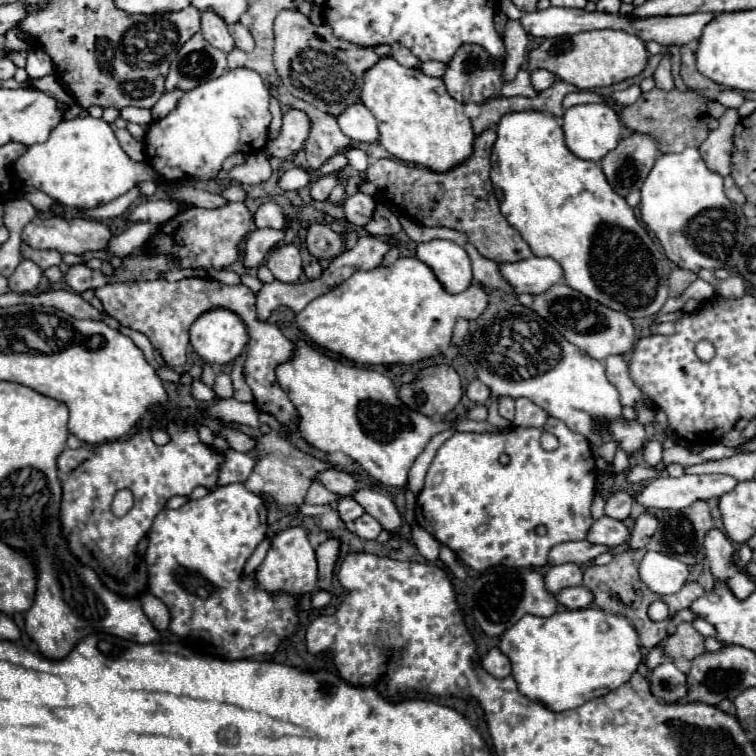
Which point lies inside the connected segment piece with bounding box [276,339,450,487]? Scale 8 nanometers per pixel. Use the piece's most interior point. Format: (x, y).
(342, 408)

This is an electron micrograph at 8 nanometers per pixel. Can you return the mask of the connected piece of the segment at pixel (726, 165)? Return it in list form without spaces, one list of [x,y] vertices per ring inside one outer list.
[[[726,109],[726,113],[718,119],[718,127],[708,133],[706,141],[698,147],[706,165],[720,173],[722,177],[730,175],[730,153],[732,153],[732,133],[740,115],[736,109]]]

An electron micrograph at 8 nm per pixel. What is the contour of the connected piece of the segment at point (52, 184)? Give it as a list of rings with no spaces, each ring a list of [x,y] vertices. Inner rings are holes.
[[[90,115],[64,119],[50,133],[46,143],[28,147],[28,151],[14,163],[14,173],[24,185],[40,189],[62,205],[76,209],[108,203],[140,181],[158,179],[148,163],[136,163],[126,151],[122,151],[112,127],[104,119],[94,119]]]

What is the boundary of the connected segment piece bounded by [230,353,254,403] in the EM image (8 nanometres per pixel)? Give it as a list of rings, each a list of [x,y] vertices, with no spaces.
[[[244,353],[240,355],[240,361],[234,363],[234,369],[232,369],[232,383],[234,383],[234,399],[238,401],[244,401],[244,403],[252,403],[254,397],[252,397],[252,391],[250,387],[246,385],[244,377],[242,377],[242,361],[244,361]]]

